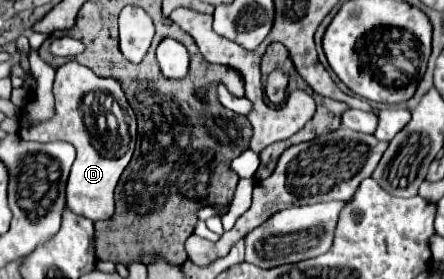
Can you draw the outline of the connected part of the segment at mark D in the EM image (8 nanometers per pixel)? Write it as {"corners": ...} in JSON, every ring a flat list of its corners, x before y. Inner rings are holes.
{"corners":[[66,62,56,70,54,80,54,98,56,98,56,114,52,120,38,124,34,128,22,130,20,138,24,140,36,140,36,142,54,142,64,140,70,142,76,148,76,160,70,170,68,188,66,188,66,202,72,212,78,216,90,218,94,222,98,220,110,220,114,212,114,190,116,184,132,160,134,152,134,132,124,134,120,128,112,128,108,120,108,110,104,110,104,98,107,94,113,96,118,104,130,116,128,127,137,127,135,114,128,104,120,83,111,78,96,76,90,68,78,64,78,62]]}

